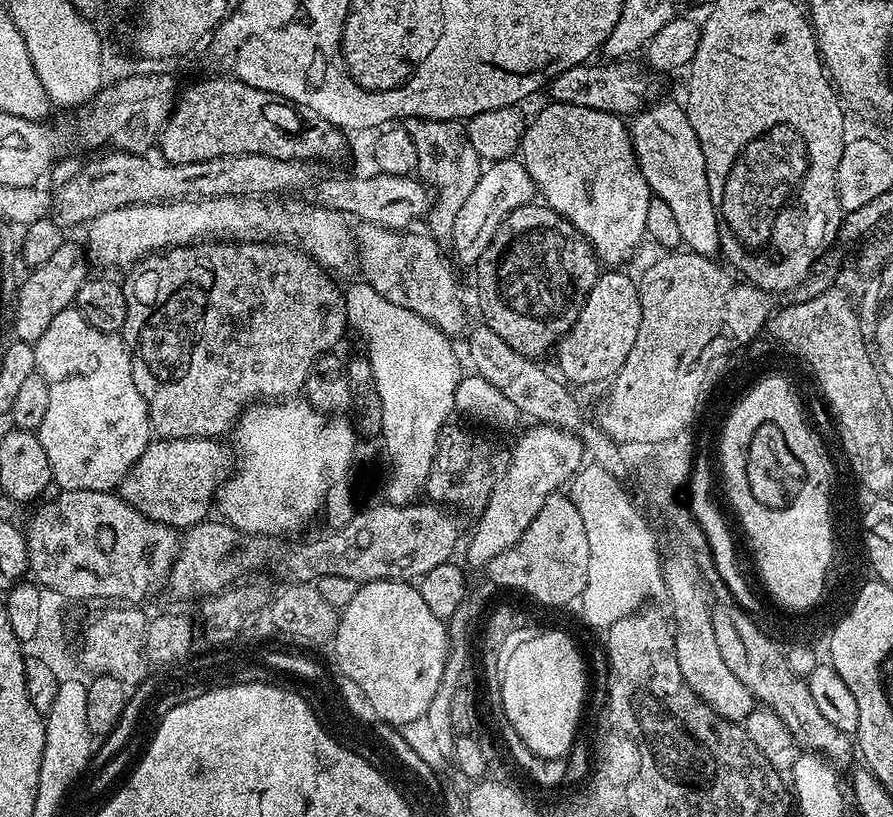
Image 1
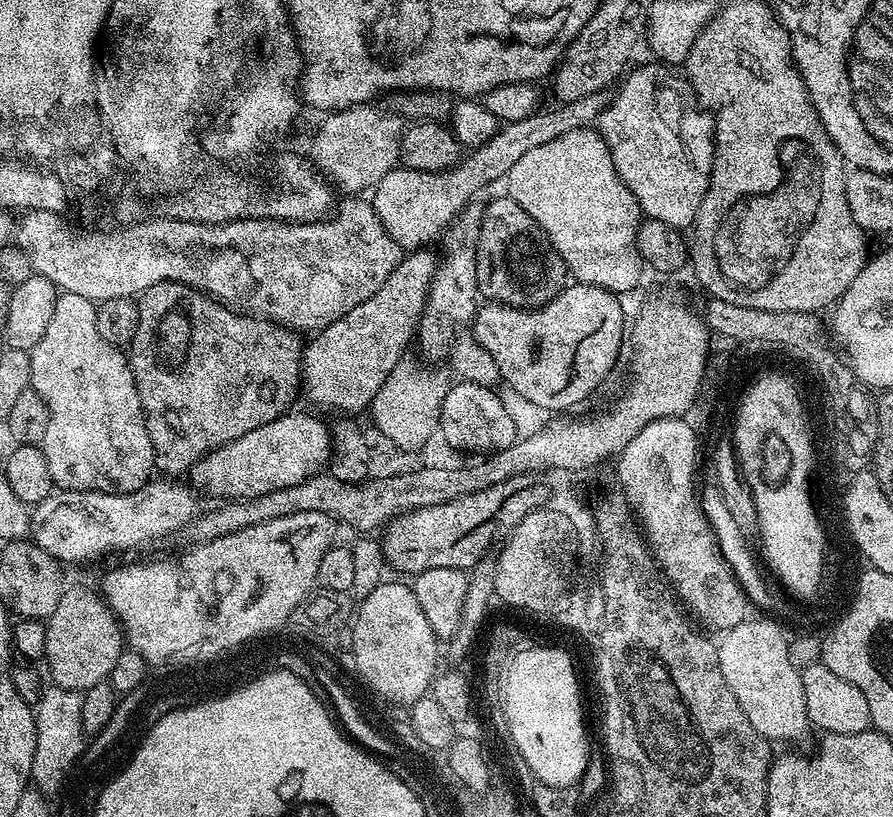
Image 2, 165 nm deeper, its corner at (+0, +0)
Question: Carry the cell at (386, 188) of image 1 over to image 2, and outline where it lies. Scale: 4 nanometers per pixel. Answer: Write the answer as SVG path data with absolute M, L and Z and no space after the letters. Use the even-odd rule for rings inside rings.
M607 89L596 91L574 102L559 103L546 111L538 110L518 122L501 125L486 143L467 153L459 164L446 171L418 171L398 166L376 184L372 192L374 198L371 197L370 203L387 233L398 242L402 250L409 252L423 249L444 234L461 209L473 201L476 192L507 177L511 166L527 151L553 141L570 130L593 125L609 106L611 97Z

